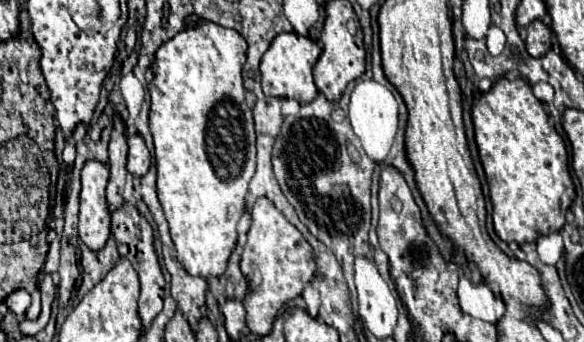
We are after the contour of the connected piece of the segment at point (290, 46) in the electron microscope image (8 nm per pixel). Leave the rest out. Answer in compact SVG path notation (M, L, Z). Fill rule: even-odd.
M295 32L279 34L261 58L261 84L263 84L265 96L293 98L299 104L307 104L307 102L315 100L315 96L319 92L313 84L311 70L315 66L315 60L319 60L319 52L321 52L319 44L307 36L299 36Z

